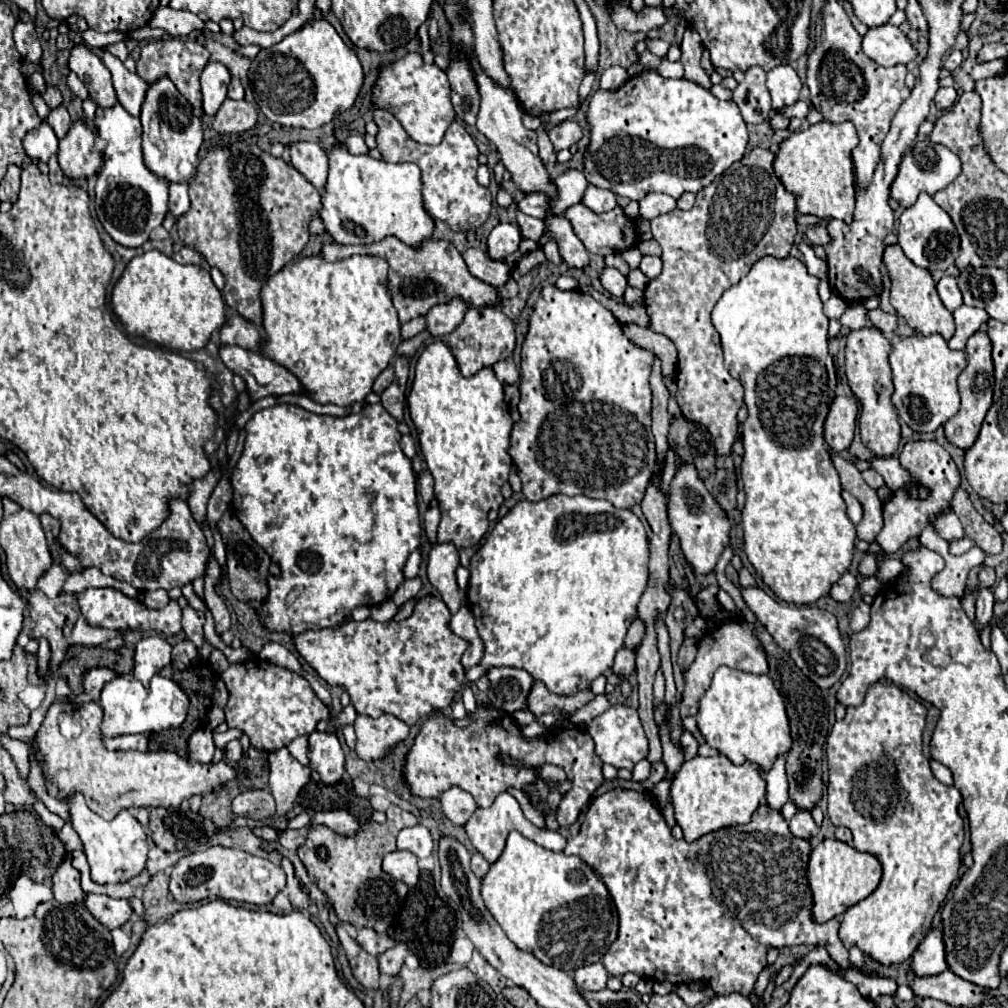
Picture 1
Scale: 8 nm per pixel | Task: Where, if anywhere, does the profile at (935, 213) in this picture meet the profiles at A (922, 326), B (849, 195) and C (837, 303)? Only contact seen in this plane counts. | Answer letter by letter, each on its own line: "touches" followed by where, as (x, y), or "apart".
A: touches (911, 260)
B: apart
C: apart

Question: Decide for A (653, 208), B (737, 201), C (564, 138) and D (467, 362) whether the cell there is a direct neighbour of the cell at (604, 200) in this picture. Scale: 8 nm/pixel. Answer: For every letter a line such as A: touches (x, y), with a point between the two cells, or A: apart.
A: apart
B: apart
C: apart
D: apart

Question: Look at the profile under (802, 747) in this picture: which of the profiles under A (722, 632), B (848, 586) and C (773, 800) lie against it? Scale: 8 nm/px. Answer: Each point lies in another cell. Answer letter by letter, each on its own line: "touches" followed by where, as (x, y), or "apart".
A: touches (761, 649)
B: apart
C: touches (786, 777)

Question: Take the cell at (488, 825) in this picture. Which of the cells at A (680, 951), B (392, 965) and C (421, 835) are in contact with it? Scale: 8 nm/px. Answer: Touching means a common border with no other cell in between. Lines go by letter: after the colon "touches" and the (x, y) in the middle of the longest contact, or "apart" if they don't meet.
A: touches (566, 843)
B: apart
C: apart

